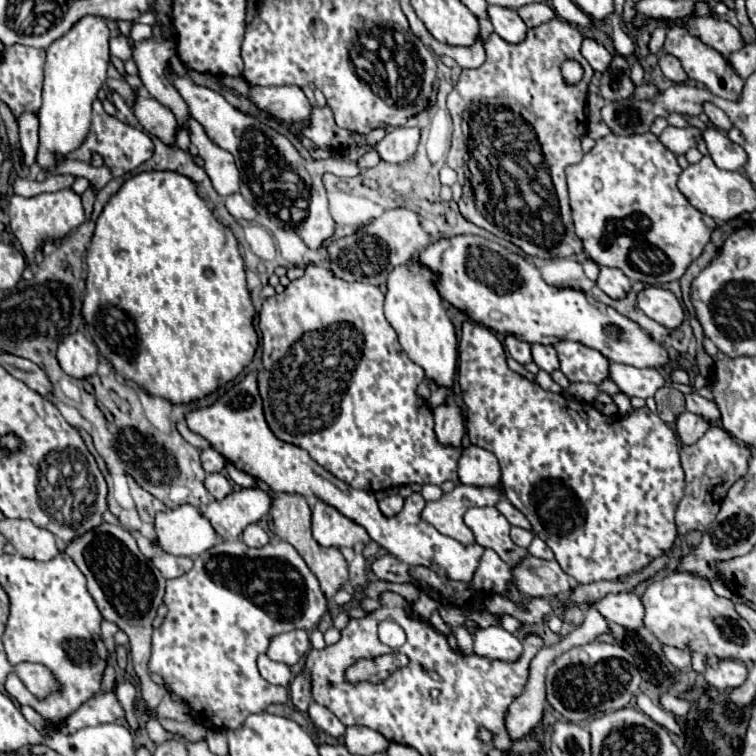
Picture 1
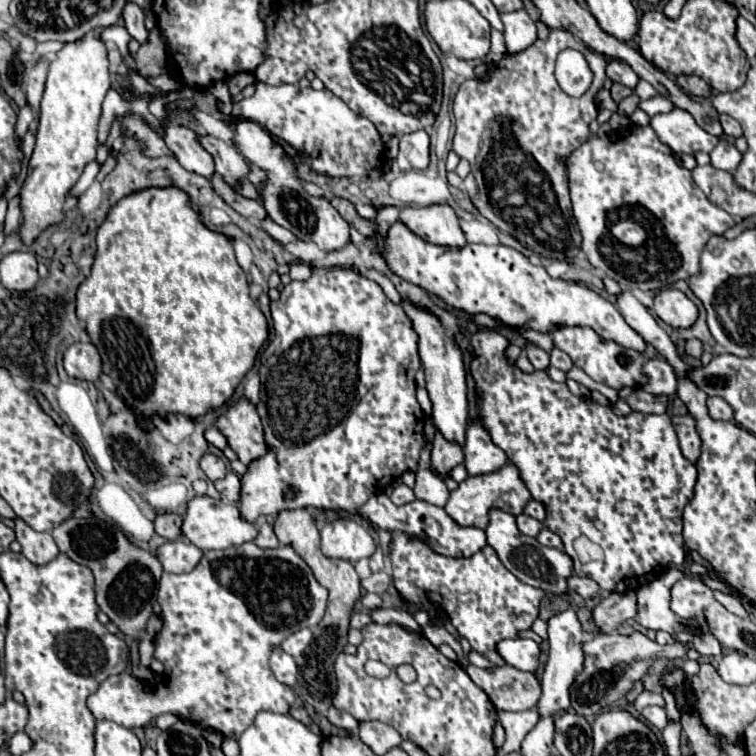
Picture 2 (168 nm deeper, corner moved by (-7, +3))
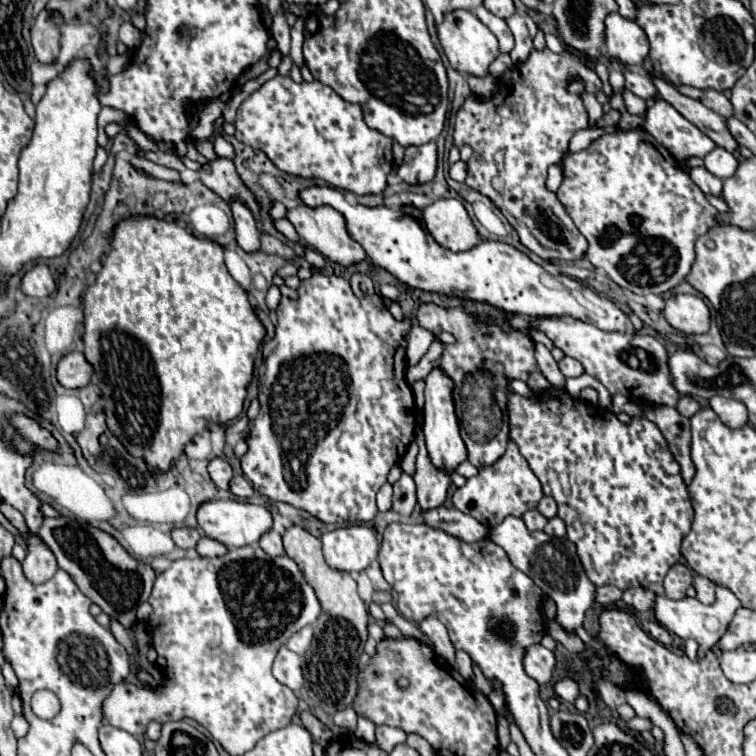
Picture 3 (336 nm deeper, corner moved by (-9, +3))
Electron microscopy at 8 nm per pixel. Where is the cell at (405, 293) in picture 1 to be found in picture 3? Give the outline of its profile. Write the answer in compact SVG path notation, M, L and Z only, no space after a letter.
M434 367L428 377L424 379L426 383L426 405L424 405L424 437L426 437L426 447L428 455L432 457L432 463L436 467L442 467L446 471L456 469L458 463L466 459L466 445L460 437L460 423L456 417L456 407L454 407L454 381L440 369Z

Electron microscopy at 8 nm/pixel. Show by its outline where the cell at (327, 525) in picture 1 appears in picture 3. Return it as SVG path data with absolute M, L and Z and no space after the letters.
M348 525L324 533L322 553L332 569L358 573L364 571L378 555L378 541L370 527Z

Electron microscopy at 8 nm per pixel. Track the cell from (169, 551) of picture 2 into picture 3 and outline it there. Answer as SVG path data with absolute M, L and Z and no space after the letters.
M202 537L196 545L196 553L202 557L216 557L216 555L224 555L228 549L224 545L220 545L218 541L212 541L208 537Z

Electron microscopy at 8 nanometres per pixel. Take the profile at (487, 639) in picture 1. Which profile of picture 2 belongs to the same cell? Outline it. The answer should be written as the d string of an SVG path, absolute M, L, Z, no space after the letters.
M504 639L498 643L498 653L504 661L520 671L536 673L540 665L540 647L532 639Z

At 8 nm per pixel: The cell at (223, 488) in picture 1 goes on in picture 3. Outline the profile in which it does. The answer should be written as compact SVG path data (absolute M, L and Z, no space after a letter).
M234 475L230 481L230 493L240 497L240 499L250 499L256 491L252 489L252 485L242 475Z

